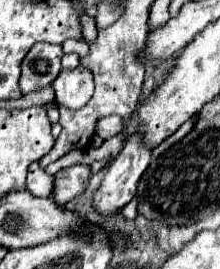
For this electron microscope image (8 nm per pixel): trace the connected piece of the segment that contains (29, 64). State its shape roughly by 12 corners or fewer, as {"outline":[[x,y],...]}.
{"outline":[[34,44],[22,62],[20,90],[36,92],[56,78],[60,44]]}

